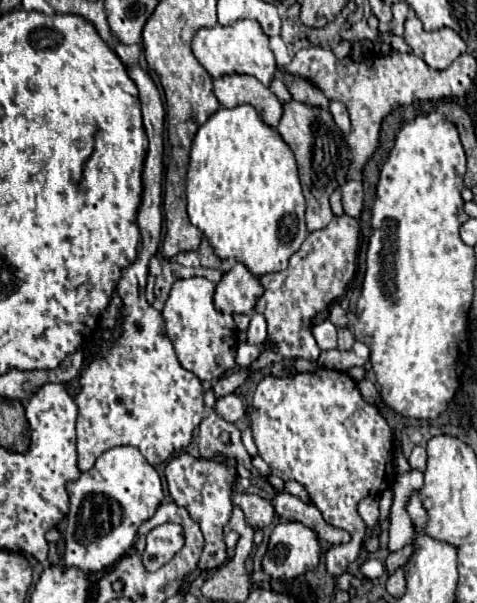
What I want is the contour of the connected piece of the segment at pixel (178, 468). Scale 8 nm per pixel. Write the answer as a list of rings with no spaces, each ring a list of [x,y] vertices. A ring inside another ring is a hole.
[[[181,452],[165,466],[165,480],[169,494],[177,506],[183,506],[189,516],[201,526],[203,538],[205,538],[205,550],[199,560],[201,570],[213,570],[219,568],[227,560],[227,548],[223,542],[223,526],[231,518],[233,510],[233,482],[235,482],[235,468],[215,462],[211,458],[195,458],[187,452]]]

